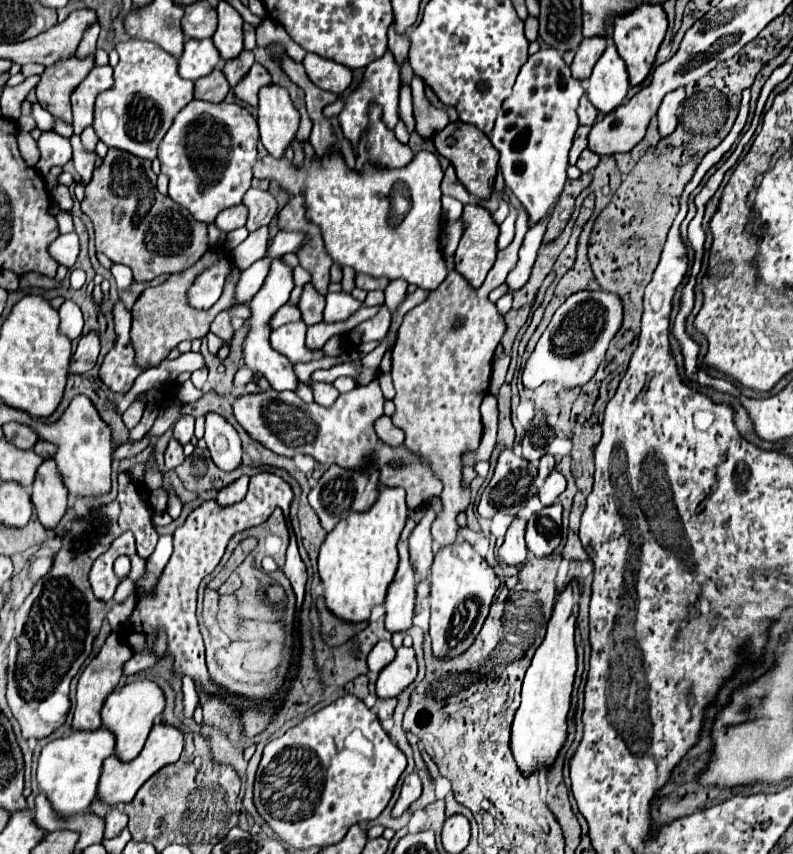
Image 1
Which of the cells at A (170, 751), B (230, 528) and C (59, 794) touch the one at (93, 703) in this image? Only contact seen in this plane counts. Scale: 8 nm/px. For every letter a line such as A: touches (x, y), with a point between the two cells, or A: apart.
A: apart
B: touches (130, 651)
C: touches (86, 730)

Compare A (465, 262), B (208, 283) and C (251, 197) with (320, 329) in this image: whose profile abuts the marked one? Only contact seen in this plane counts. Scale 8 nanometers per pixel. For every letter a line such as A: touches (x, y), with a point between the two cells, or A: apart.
A: apart
B: apart
C: apart

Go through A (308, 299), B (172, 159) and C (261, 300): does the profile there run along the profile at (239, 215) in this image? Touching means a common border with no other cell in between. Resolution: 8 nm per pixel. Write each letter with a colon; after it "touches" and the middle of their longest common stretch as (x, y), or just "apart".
A: apart
B: touches (225, 209)
C: apart

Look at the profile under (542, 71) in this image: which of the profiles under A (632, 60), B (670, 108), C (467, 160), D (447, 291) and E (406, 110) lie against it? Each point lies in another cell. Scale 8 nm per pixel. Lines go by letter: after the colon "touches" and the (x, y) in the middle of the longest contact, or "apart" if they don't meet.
A: apart
B: apart
C: touches (496, 149)
D: touches (519, 201)
E: apart

